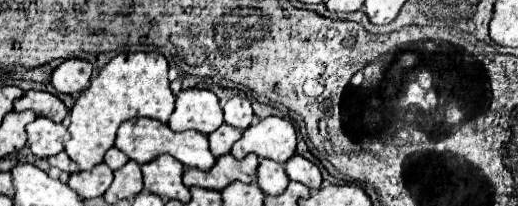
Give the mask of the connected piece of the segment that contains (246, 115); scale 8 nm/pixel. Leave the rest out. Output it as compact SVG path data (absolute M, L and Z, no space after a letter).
M231 97L225 107L225 123L237 129L247 129L253 123L253 109L251 109L251 101L247 97Z

